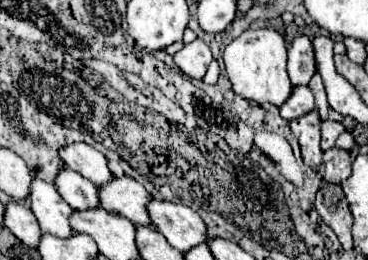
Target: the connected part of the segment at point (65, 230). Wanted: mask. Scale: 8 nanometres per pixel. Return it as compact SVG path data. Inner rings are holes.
M33 179L29 197L25 203L37 217L41 231L47 231L47 233L59 235L59 237L67 237L73 233L73 229L67 223L73 209L67 203L63 203L61 195L55 191L55 187L51 183Z

